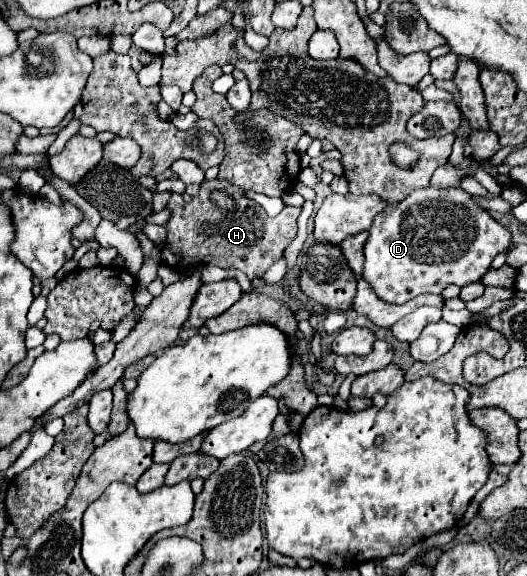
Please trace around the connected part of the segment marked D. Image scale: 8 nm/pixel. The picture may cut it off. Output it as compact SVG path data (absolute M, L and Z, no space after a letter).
M427 187L409 193L403 201L391 203L383 209L383 213L375 215L365 243L363 279L381 301L403 305L421 293L441 293L447 285L465 287L479 281L489 271L491 261L511 247L511 231L495 221L467 191Z

